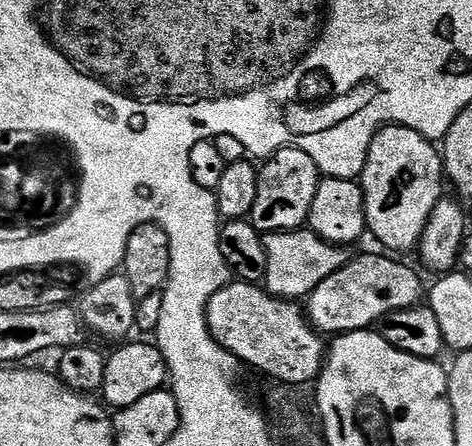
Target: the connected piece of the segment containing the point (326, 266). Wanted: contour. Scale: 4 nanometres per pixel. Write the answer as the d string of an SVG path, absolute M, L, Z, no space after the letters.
M309 228L263 234L263 243L267 257L265 288L276 298L306 299L317 288L317 284L329 280L329 276L333 276L333 272L337 272L349 260L348 247L321 240Z

